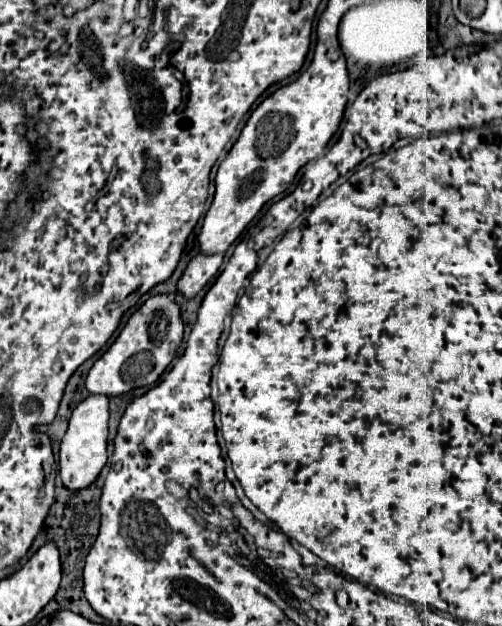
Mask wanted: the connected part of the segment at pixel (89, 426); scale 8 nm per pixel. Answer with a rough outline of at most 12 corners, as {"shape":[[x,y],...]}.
{"shape":[[88,395],[60,445],[60,477],[88,487],[106,463],[108,397]]}

